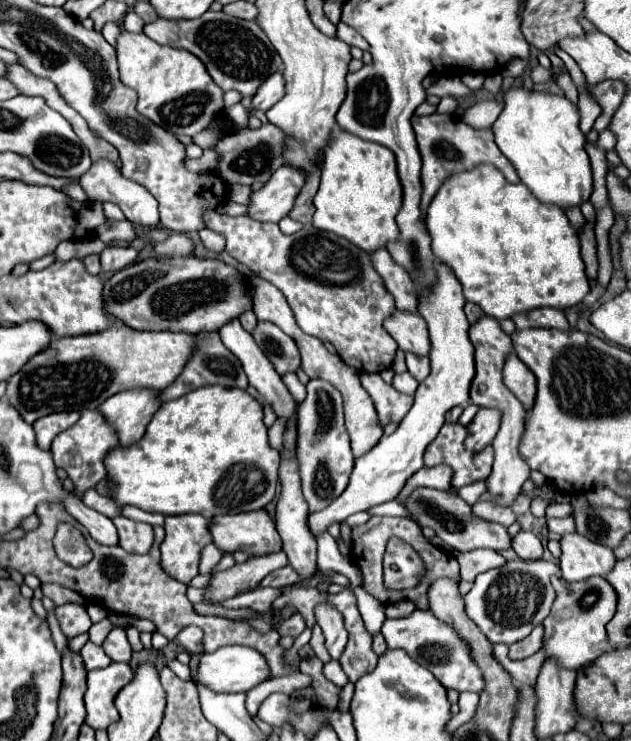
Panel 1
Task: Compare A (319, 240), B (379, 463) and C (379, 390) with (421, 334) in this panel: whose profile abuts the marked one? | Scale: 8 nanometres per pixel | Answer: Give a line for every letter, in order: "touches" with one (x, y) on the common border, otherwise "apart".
A: touches (387, 331)
B: touches (428, 331)
C: apart

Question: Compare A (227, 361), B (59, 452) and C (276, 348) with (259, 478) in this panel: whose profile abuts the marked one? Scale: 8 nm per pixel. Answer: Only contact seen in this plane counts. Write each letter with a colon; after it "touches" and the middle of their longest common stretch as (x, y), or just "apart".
A: touches (202, 387)
B: touches (104, 457)
C: apart

